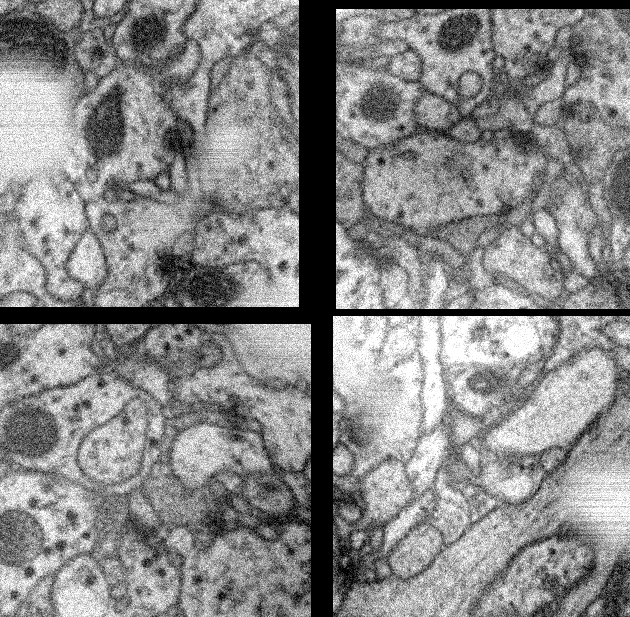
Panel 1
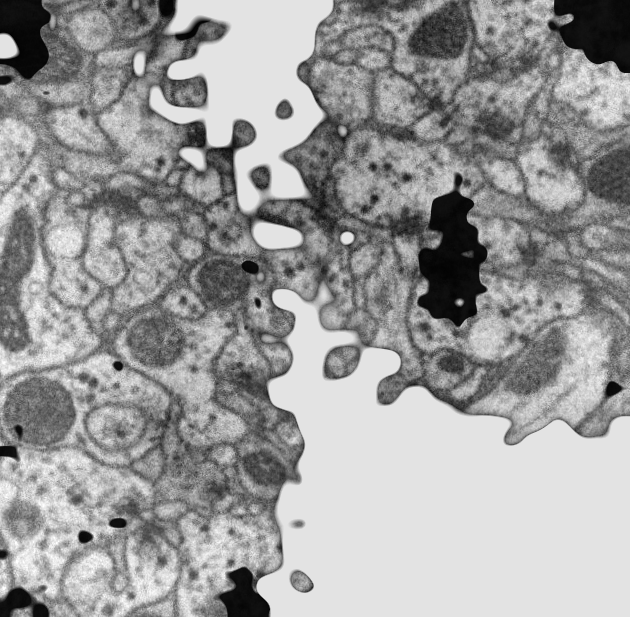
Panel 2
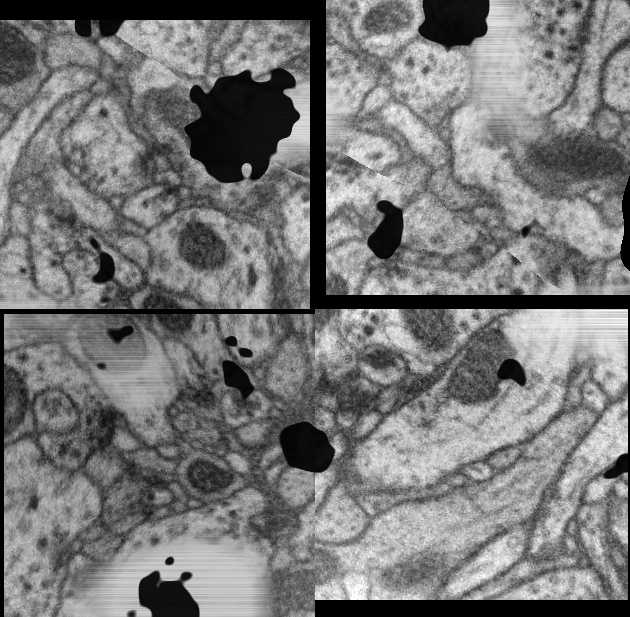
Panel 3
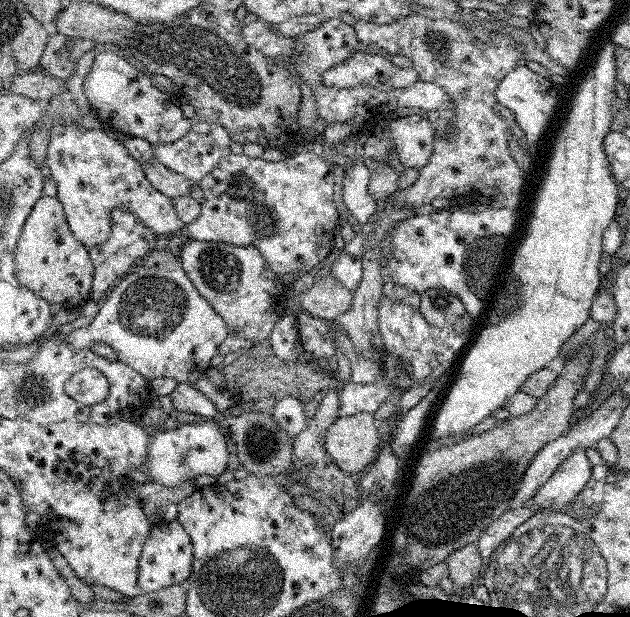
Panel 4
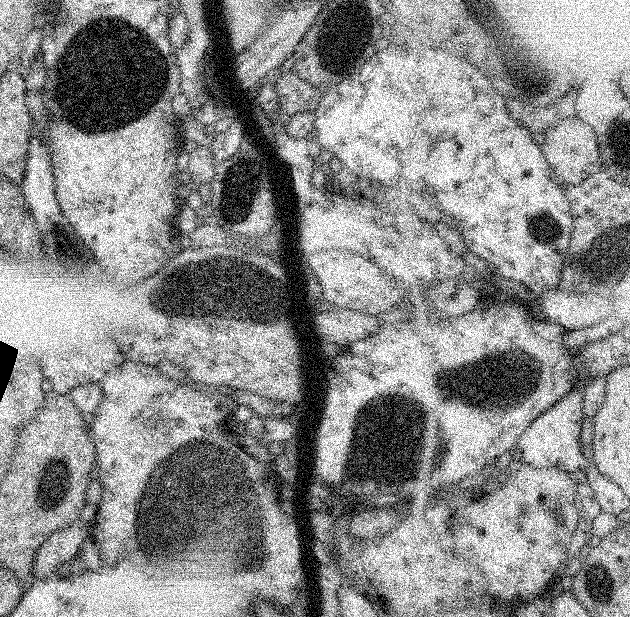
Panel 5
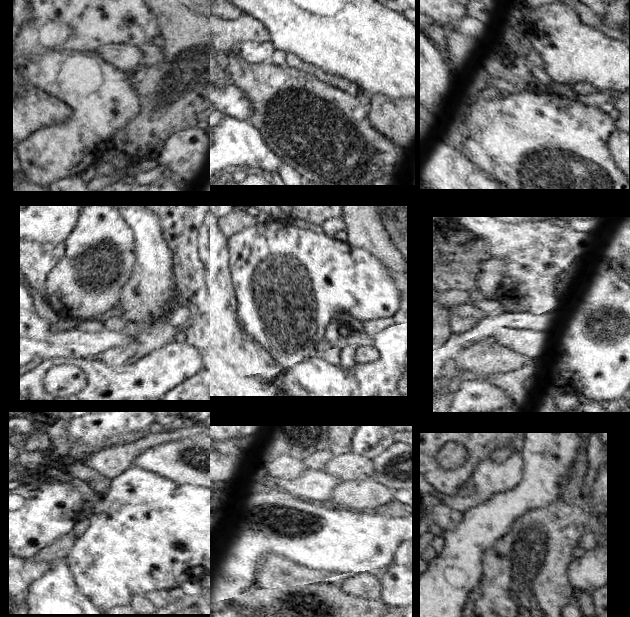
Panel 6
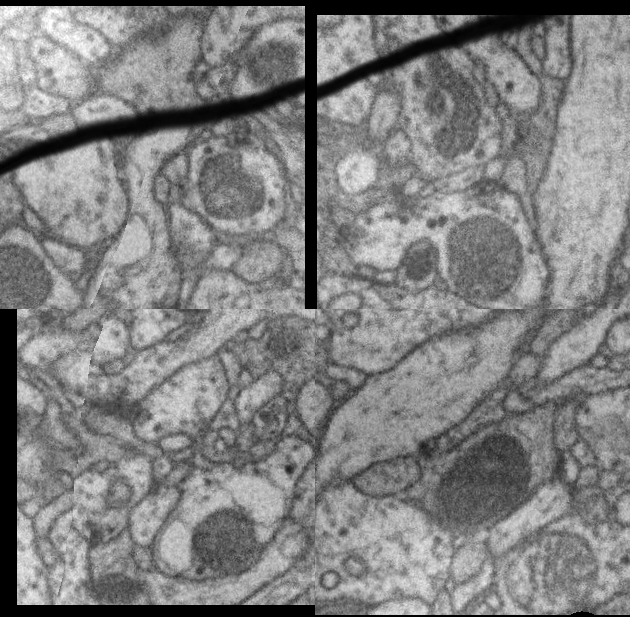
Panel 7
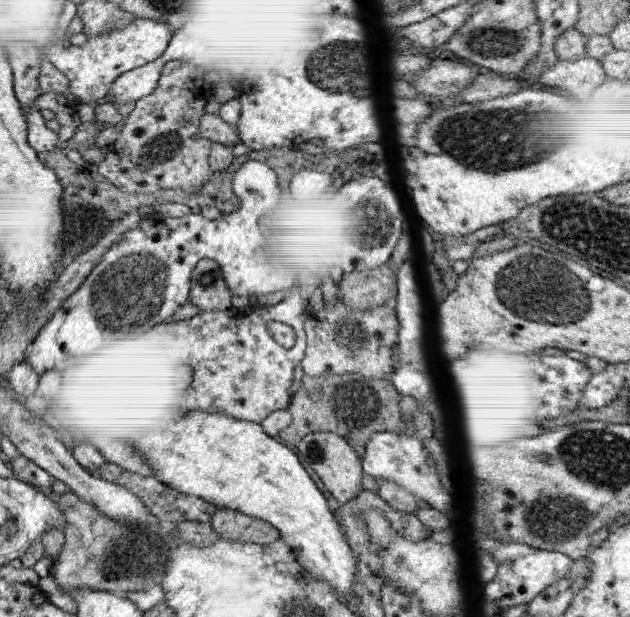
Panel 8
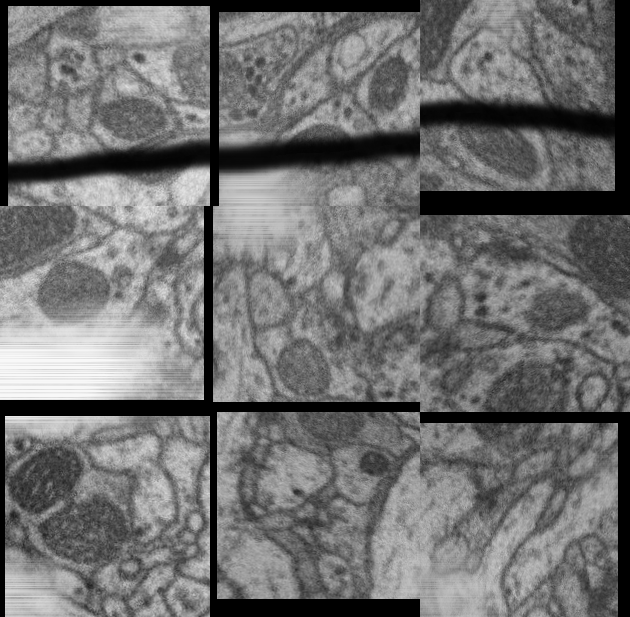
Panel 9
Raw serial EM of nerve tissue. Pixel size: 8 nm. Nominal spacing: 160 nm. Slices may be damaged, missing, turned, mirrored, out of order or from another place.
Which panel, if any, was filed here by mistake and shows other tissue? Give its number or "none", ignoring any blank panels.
5

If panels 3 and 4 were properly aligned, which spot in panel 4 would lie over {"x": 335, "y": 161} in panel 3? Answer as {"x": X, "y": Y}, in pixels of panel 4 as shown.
{"x": 353, "y": 126}

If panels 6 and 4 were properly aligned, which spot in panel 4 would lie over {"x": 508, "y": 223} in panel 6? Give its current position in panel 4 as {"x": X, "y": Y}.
{"x": 318, "y": 155}

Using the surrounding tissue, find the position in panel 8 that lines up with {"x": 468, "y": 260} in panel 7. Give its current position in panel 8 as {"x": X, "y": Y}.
{"x": 156, "y": 290}

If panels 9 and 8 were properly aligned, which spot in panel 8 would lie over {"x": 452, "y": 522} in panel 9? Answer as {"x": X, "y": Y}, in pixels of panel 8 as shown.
{"x": 230, "y": 493}

